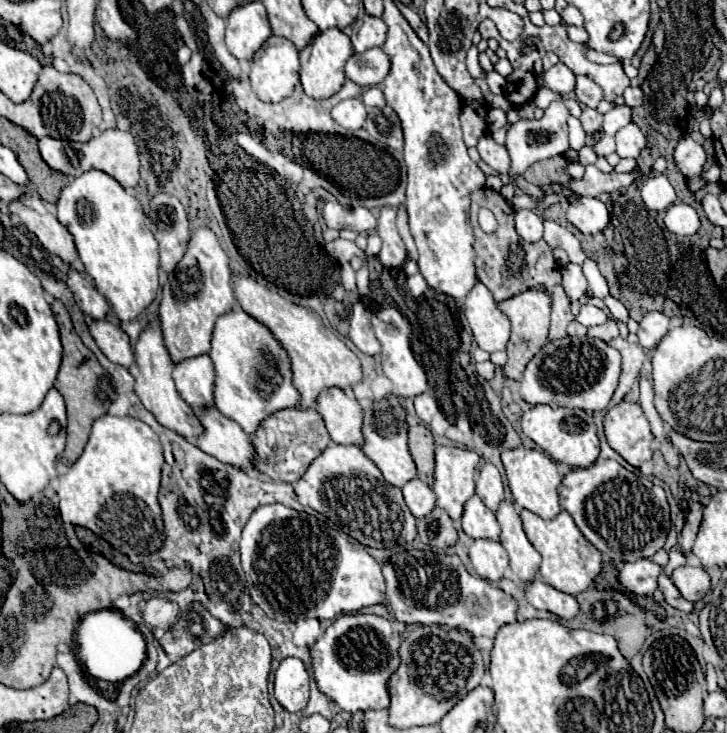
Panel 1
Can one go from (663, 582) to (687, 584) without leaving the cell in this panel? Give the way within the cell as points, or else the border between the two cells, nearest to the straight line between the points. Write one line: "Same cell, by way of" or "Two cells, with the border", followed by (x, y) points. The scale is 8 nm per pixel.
Two cells, with the border (671, 578), (678, 591), (682, 594), (682, 597), (697, 605)

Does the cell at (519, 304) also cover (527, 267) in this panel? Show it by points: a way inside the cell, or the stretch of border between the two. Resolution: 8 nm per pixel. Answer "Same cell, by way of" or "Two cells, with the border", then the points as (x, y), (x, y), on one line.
Two cells, with the border (498, 304), (514, 295), (520, 294), (522, 291), (542, 286), (545, 290), (549, 291), (549, 294), (552, 294), (550, 328)

